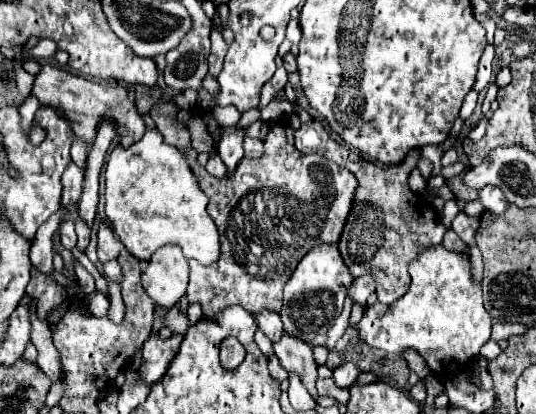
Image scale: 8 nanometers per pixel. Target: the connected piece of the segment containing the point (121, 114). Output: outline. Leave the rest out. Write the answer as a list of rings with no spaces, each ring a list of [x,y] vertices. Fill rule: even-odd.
[[[44,65],[40,75],[34,81],[32,95],[42,103],[42,105],[52,105],[54,111],[58,111],[58,105],[62,109],[62,115],[68,117],[70,125],[74,127],[74,133],[78,139],[84,139],[88,147],[92,147],[96,129],[102,121],[110,119],[120,135],[120,145],[130,147],[138,139],[142,139],[146,125],[142,117],[134,111],[134,101],[128,97],[128,91],[124,87],[104,87],[100,83],[94,83],[90,79],[66,73],[64,69],[58,69],[54,65]]]

